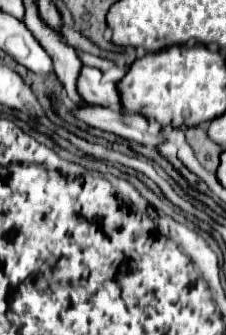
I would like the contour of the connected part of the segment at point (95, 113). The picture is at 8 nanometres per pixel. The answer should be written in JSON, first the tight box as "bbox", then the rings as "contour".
{"bbox":[73,107,165,147],"contour":[[[81,107],[81,109],[73,109],[73,113],[77,115],[77,119],[85,121],[91,127],[97,127],[101,131],[107,133],[115,133],[123,139],[141,143],[141,145],[149,145],[149,147],[161,147],[165,143],[165,139],[161,135],[149,135],[147,133],[147,119],[141,113],[131,113],[131,111],[119,111],[119,109],[111,109],[111,107]]]}

